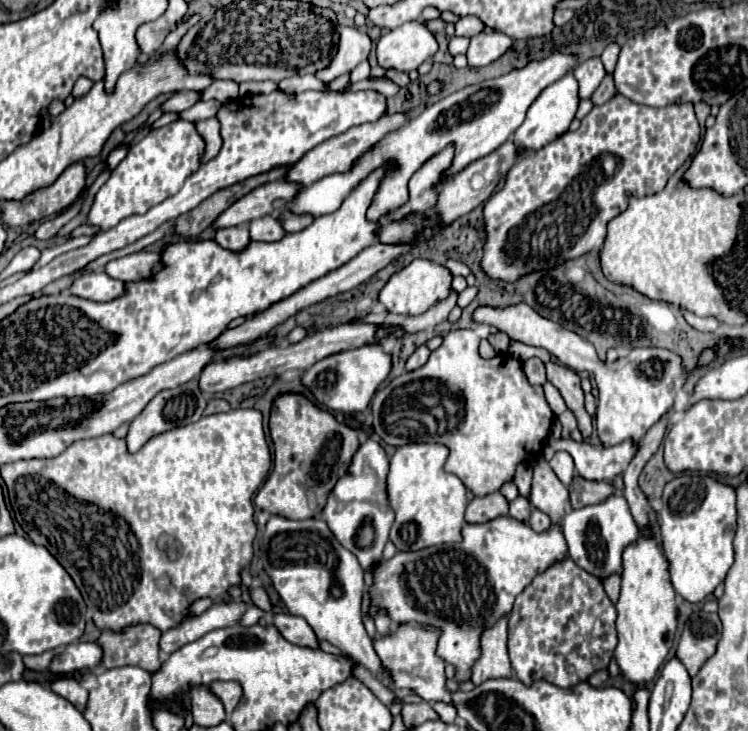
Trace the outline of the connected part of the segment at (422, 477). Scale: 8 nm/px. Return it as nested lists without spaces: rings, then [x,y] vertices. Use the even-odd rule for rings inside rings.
[[[406,444],[390,458],[388,498],[396,512],[390,540],[398,552],[418,552],[422,548],[460,542],[464,512],[468,504],[466,486],[456,474],[444,470],[448,448],[442,444]]]

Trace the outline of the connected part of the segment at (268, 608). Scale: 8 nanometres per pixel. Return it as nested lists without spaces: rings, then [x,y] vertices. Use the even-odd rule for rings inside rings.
[[[248,588],[248,594],[252,598],[252,602],[265,612],[272,612],[272,604],[270,599],[263,588]]]

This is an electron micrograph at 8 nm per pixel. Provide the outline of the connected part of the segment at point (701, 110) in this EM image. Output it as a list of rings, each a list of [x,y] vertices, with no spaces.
[[[700,102],[700,104],[696,104],[696,106],[694,106],[694,112],[701,128],[701,133],[705,133],[705,122],[708,114],[710,114],[710,106],[708,106],[708,104],[704,104],[704,102]]]

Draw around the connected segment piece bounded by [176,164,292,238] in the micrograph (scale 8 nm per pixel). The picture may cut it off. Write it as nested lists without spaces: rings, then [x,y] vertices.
[[[278,166],[278,168],[272,168],[264,174],[258,174],[258,176],[252,176],[244,182],[238,182],[234,186],[228,186],[216,194],[212,194],[208,200],[204,200],[200,206],[196,206],[192,212],[184,214],[184,216],[178,216],[176,218],[176,232],[186,236],[186,238],[194,238],[198,236],[202,230],[206,230],[208,226],[214,224],[214,220],[228,208],[232,206],[236,200],[240,200],[242,196],[246,196],[248,192],[252,192],[256,186],[260,184],[266,184],[266,182],[272,182],[272,180],[280,180],[282,176],[288,174],[292,166]]]

